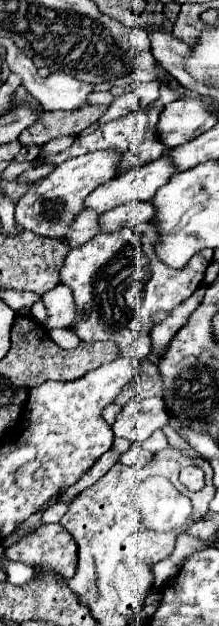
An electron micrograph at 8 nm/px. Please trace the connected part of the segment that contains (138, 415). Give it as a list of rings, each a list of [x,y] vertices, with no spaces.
[[[160,395],[128,401],[112,425],[114,435],[124,437],[130,443],[142,443],[154,433],[154,429],[162,429],[174,421],[164,403],[166,401]]]

